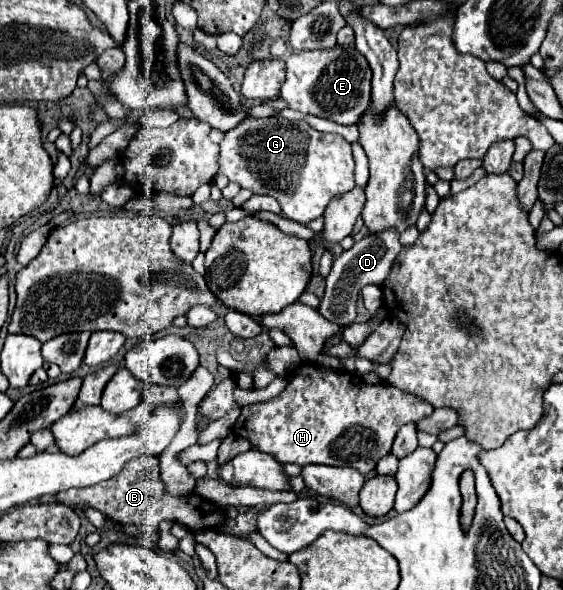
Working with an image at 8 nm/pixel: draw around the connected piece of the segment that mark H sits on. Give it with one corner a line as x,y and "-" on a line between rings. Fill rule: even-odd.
302,362
298,368
292,370
288,386
280,396
268,402
250,404
242,408
234,426
234,434
250,440
250,444
260,452
272,454
278,462
294,462
300,466
306,464
350,466
366,476
376,468
376,462
382,456
390,454
394,436
404,424
420,422
422,418
428,418
432,412
434,408
428,402
424,402
418,396
406,394
394,386
384,388
366,384
358,376
354,378
352,374
322,374
314,366
314,362

